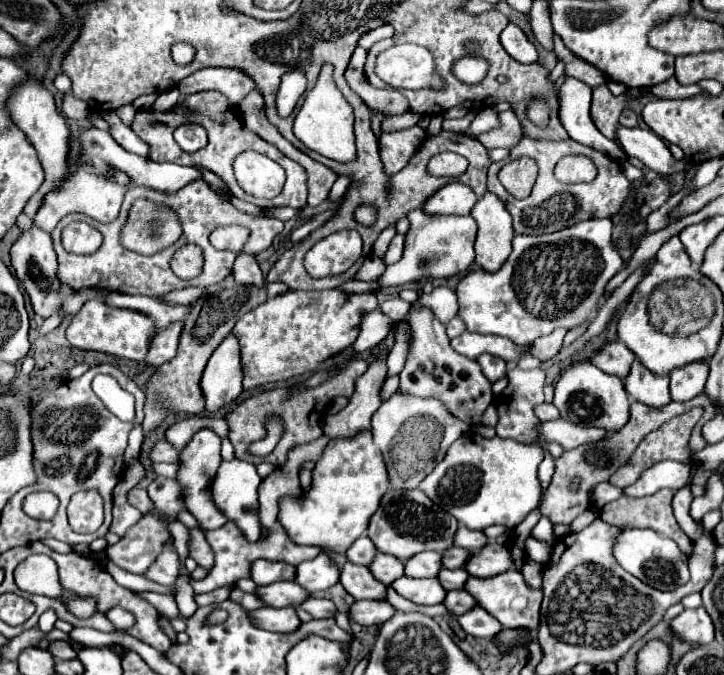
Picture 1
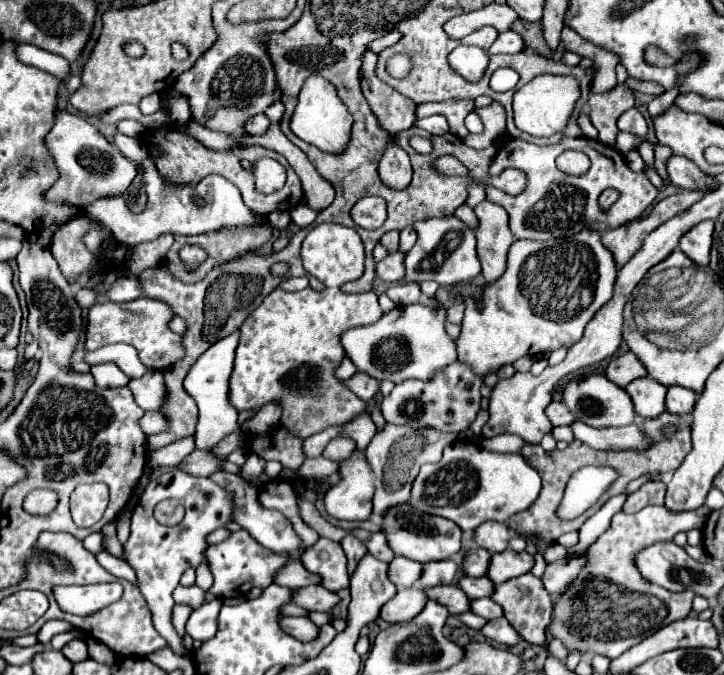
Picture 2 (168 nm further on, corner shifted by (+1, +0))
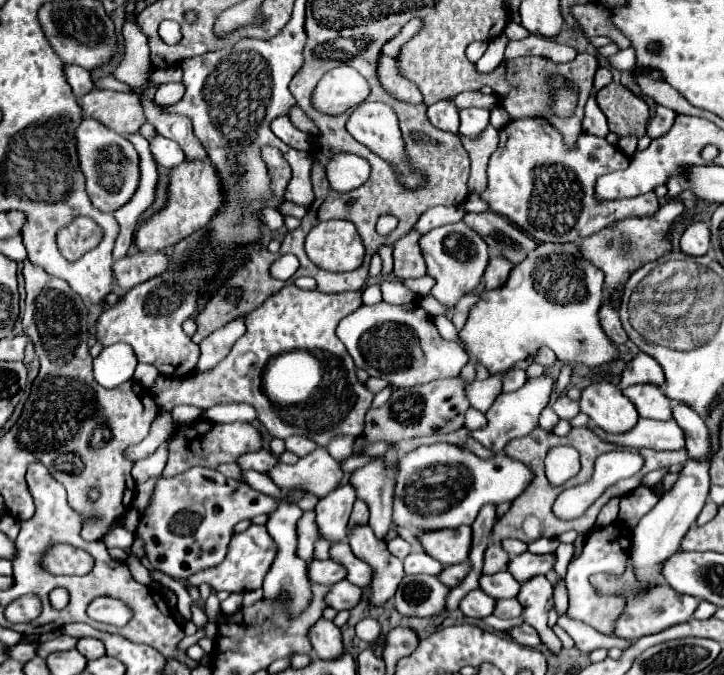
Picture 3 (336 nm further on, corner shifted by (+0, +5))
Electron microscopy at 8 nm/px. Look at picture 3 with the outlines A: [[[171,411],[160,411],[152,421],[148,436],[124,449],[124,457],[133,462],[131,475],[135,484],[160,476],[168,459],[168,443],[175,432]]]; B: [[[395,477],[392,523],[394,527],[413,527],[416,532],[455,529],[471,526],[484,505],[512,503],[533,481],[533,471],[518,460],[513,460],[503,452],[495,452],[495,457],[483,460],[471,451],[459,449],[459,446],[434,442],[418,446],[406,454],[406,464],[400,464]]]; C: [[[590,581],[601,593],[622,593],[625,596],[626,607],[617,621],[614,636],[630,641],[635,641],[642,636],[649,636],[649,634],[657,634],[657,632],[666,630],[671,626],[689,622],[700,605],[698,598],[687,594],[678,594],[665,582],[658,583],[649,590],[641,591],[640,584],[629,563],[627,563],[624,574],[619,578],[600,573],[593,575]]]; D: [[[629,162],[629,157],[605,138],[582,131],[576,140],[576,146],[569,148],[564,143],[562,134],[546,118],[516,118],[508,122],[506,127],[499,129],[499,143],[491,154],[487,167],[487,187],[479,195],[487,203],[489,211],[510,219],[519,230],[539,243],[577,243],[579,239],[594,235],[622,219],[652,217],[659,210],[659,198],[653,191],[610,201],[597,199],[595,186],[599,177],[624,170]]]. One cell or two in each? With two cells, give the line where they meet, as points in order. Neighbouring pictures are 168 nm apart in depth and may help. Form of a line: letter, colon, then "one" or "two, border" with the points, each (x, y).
A: two, border (168, 439), (152, 453), (133, 463)
B: one
C: one
D: one

